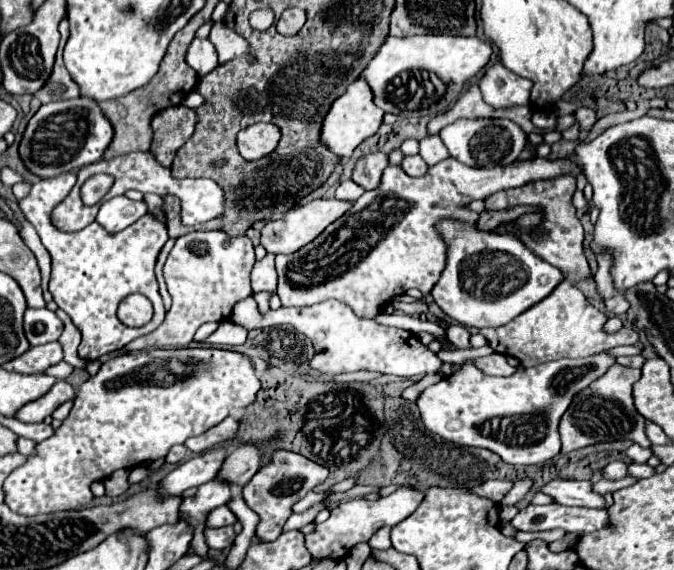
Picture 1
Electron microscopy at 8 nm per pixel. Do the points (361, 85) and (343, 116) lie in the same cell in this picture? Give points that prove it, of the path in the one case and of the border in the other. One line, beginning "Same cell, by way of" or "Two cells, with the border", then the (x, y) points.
Same cell, by way of (341, 115)

